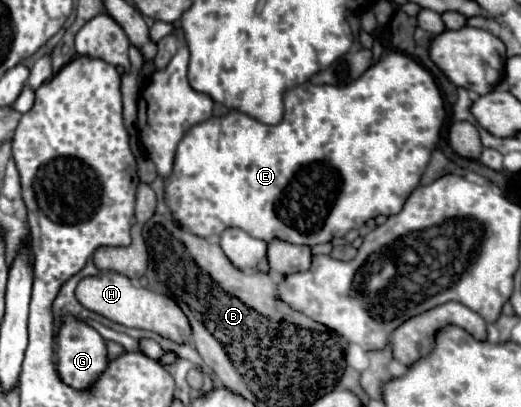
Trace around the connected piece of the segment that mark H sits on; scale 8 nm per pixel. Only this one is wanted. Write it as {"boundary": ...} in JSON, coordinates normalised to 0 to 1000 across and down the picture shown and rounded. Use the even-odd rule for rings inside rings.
{"boundary":[[[194,668],[186,678],[159,683],[144,713],[148,737],[167,757],[179,762],[217,791],[228,791],[248,806],[271,806],[271,811],[290,811],[309,821],[313,830],[340,840],[340,845],[367,845],[367,811],[363,811],[363,786],[355,781],[355,767],[317,722],[301,722],[286,708],[259,703],[248,683],[225,668]]]}

